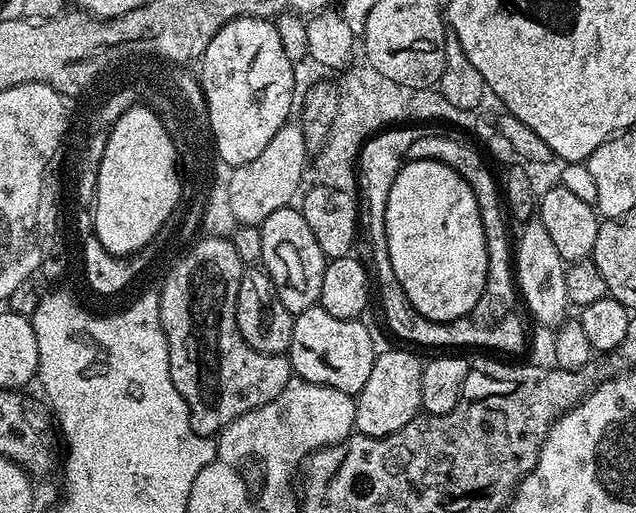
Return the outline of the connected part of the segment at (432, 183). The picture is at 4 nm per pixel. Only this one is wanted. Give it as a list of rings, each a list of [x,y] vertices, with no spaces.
[[[409,160],[406,162],[399,170],[387,197],[385,229],[387,230],[387,250],[389,251],[391,270],[395,270],[395,278],[403,290],[403,294],[411,302],[411,306],[415,306],[415,310],[419,310],[419,314],[423,314],[428,320],[438,320],[446,324],[448,320],[458,320],[460,316],[466,316],[475,306],[475,302],[479,302],[489,277],[487,274],[487,246],[484,244],[483,222],[480,221],[480,208],[476,204],[475,194],[472,193],[471,186],[451,166],[434,160]]]

